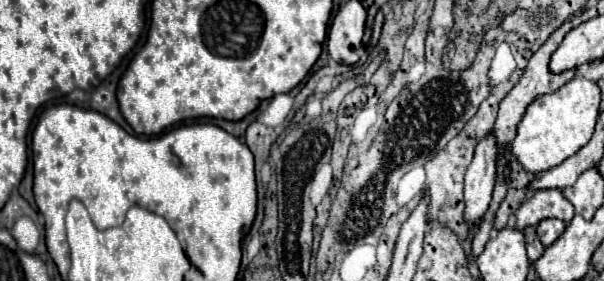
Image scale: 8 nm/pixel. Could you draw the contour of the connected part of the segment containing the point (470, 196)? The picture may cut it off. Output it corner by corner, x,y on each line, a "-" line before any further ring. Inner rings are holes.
490,132
476,146
474,158
466,170
464,200
466,200
468,224
480,224
492,200
492,190
494,190
494,180
496,180
496,154
498,154
496,136
494,132

